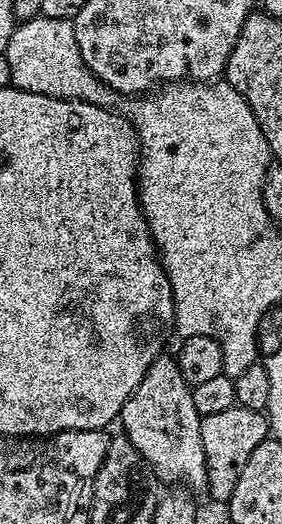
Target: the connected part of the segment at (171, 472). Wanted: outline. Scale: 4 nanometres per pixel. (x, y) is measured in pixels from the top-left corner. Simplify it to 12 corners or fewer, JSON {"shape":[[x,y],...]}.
{"shape":[[159,354],[121,431],[170,486],[206,486],[202,417]]}

